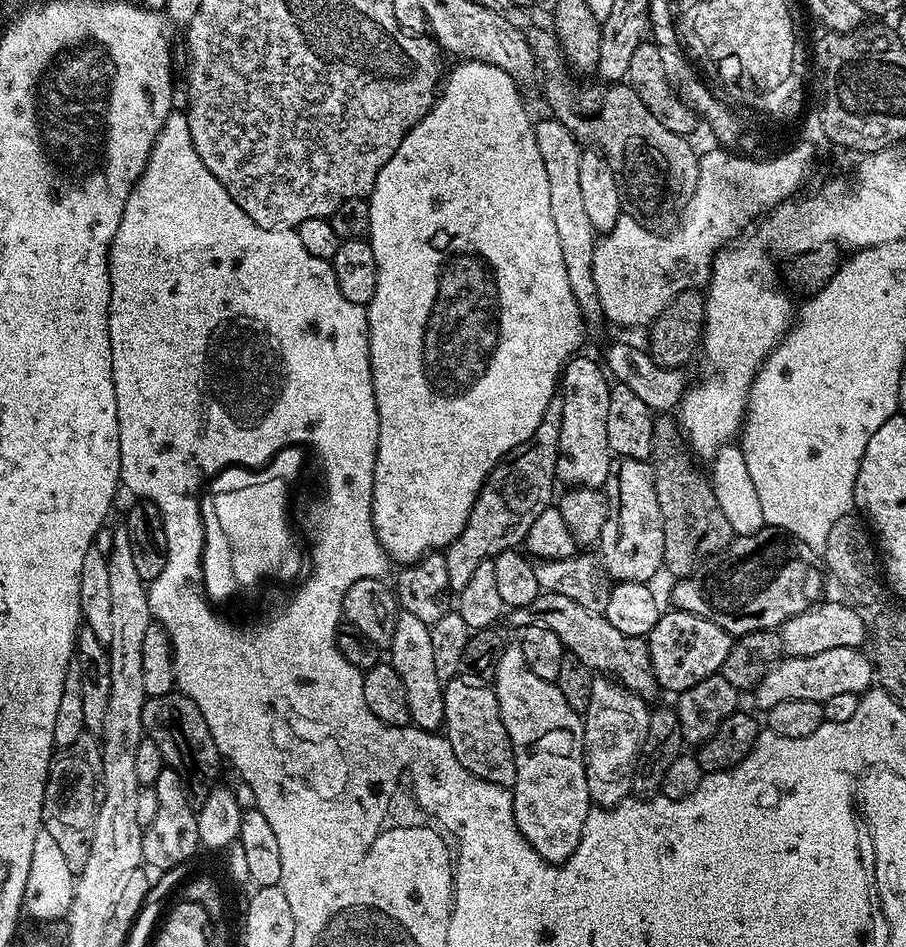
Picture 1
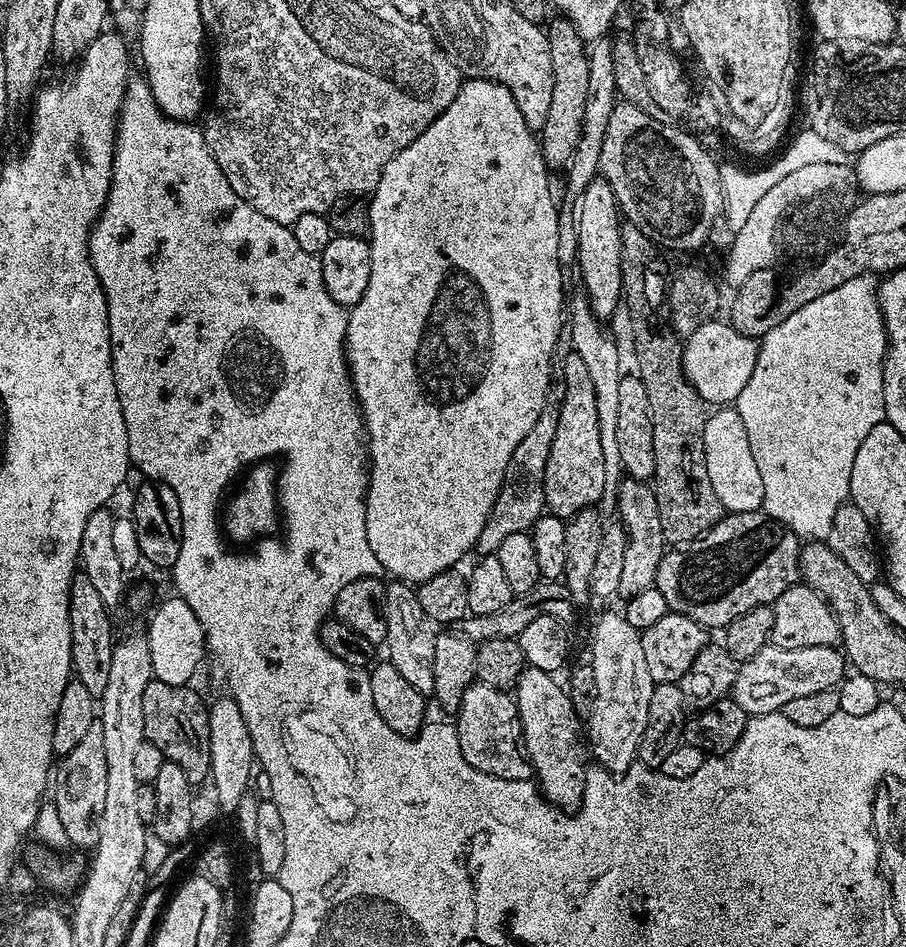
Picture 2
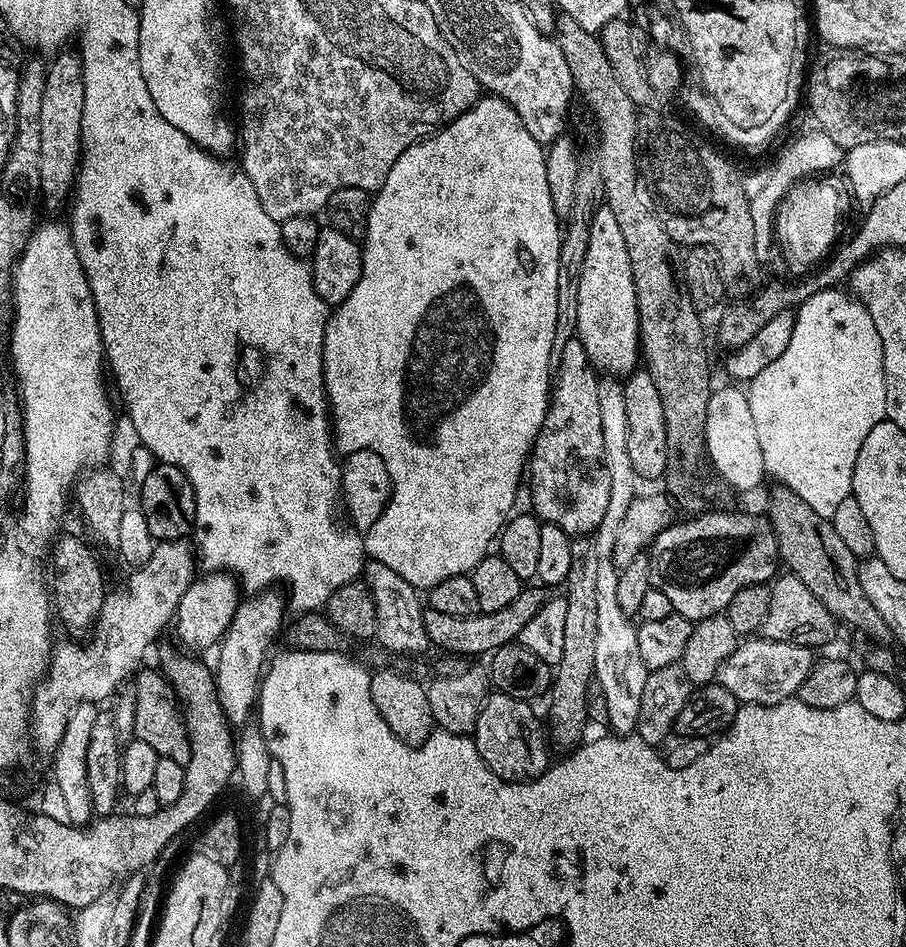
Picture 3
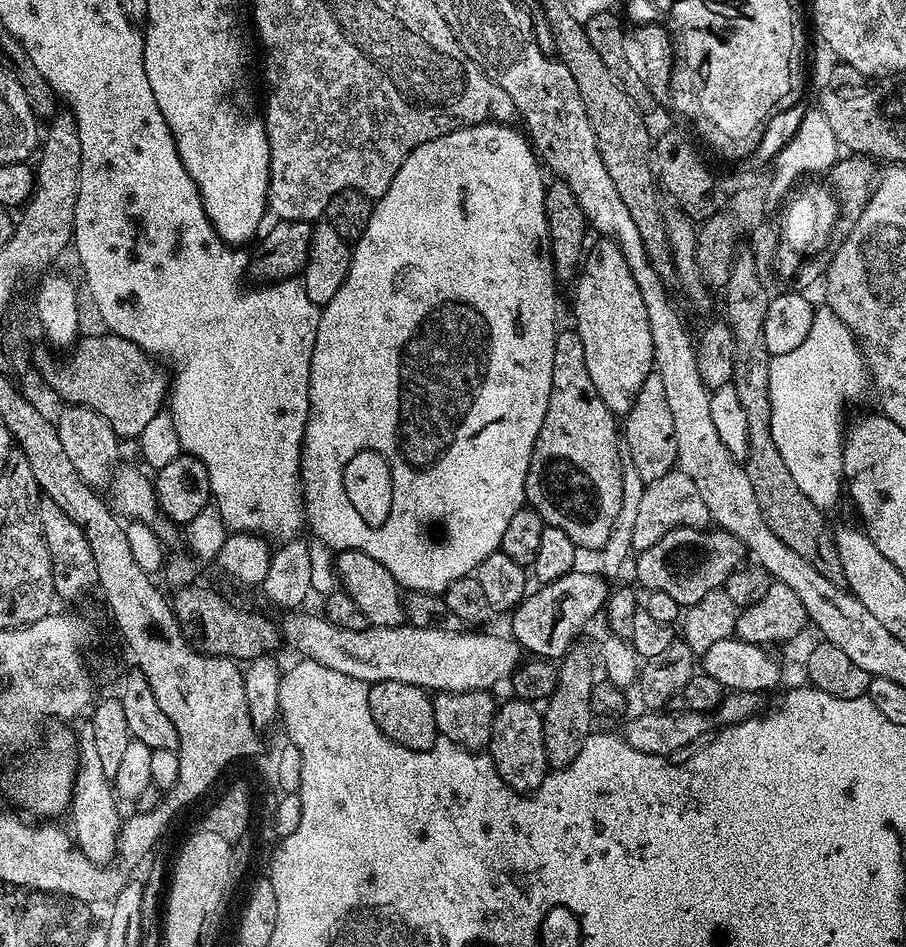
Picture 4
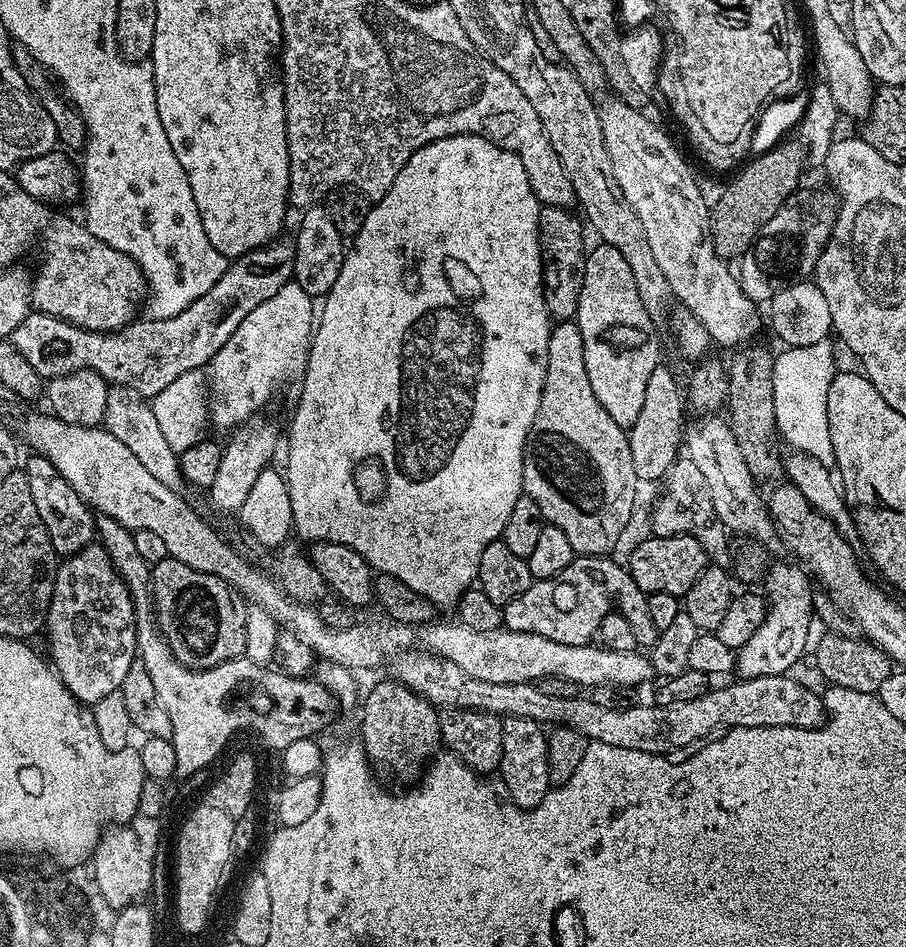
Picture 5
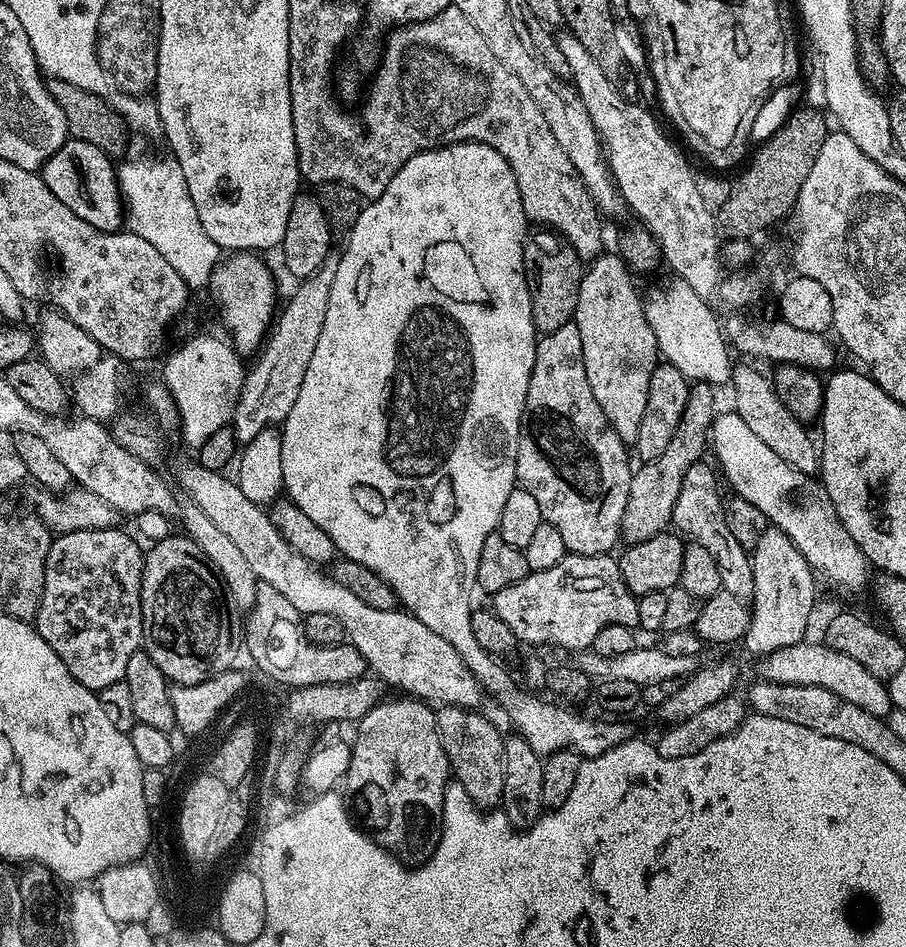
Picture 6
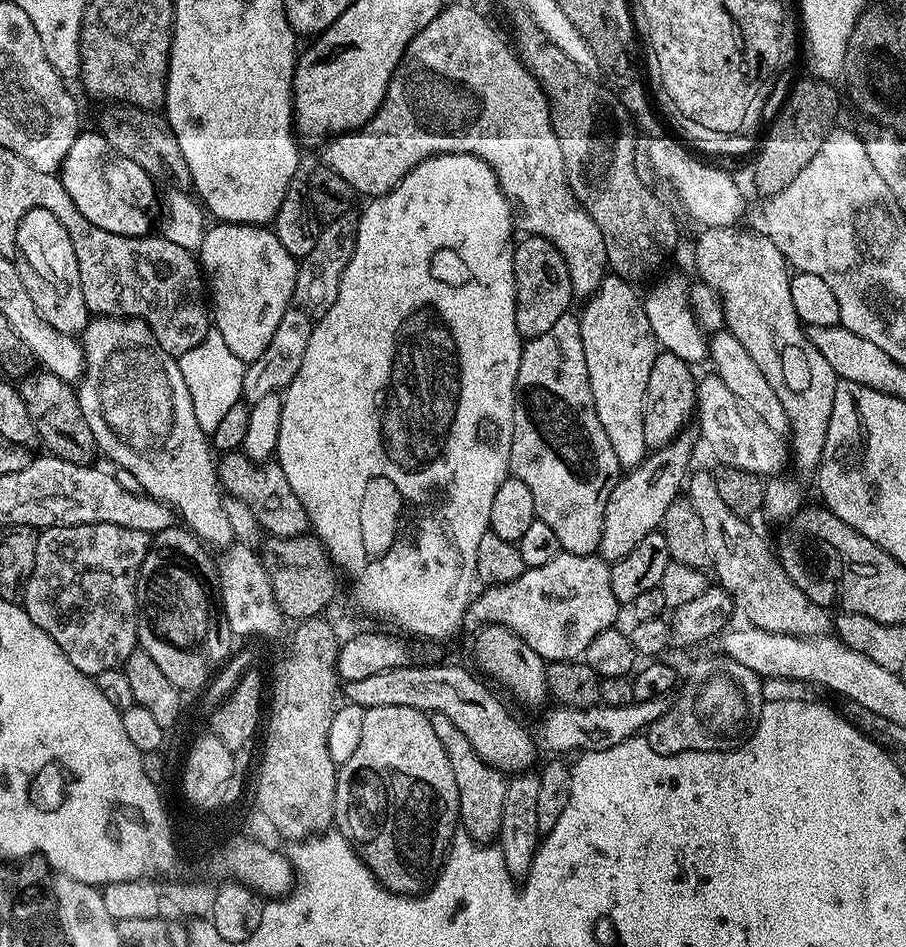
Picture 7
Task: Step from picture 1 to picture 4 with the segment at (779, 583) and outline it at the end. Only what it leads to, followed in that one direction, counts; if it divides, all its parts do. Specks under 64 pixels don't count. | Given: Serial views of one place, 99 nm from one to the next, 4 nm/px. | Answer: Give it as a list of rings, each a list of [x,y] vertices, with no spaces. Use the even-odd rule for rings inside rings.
[[[672,528],[670,534],[666,534],[654,546],[650,546],[645,552],[639,553],[636,559],[636,576],[640,579],[639,587],[648,592],[661,592],[670,594],[674,602],[681,606],[697,604],[706,598],[706,594],[723,589],[728,576],[741,567],[746,553],[742,542],[734,538],[734,534],[719,530],[701,530],[699,528]]]

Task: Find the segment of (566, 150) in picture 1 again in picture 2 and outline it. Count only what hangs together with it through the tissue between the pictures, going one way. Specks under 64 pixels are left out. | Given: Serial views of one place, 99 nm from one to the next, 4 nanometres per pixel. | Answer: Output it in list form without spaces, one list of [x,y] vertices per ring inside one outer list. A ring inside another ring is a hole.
[[[583,291],[571,293],[566,304],[566,316],[570,323],[567,332],[572,336],[572,350],[582,358],[583,364],[588,367],[590,378],[594,381],[594,399],[598,405],[598,435],[602,438],[602,462],[606,466],[606,482],[599,502],[601,513],[616,512],[616,499],[620,482],[625,475],[622,458],[618,454],[618,382],[622,375],[620,369],[620,348],[616,340],[607,332],[605,321],[599,320],[590,306],[588,297]],[[572,320],[572,325],[571,324]]]

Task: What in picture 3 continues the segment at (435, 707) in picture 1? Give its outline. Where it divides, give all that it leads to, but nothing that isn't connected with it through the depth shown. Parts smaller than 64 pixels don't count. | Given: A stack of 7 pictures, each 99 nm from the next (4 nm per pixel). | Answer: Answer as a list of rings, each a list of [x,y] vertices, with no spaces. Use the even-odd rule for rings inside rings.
[[[369,559],[365,563],[362,582],[374,598],[374,610],[378,610],[378,630],[375,643],[381,644],[388,652],[424,652],[429,651],[428,635],[424,625],[424,609],[421,593],[402,574],[382,566],[382,562]]]

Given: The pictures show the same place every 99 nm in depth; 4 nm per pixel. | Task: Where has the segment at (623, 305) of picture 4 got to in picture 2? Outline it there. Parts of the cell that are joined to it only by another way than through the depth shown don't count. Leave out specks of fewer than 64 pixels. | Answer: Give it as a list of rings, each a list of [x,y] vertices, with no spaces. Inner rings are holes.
[[[597,178],[589,182],[578,196],[580,213],[576,219],[578,230],[578,250],[576,259],[578,269],[584,275],[582,291],[588,297],[590,306],[599,320],[607,321],[608,316],[616,312],[616,307],[621,307],[624,294],[624,279],[622,278],[622,213],[620,202],[617,200],[610,182]]]

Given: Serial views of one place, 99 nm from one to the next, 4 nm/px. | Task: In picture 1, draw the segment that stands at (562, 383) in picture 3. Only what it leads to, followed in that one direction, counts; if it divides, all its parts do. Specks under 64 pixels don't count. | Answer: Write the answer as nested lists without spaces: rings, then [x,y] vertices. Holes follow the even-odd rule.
[[[577,354],[566,360],[558,381],[558,394],[562,398],[562,434],[556,479],[561,485],[573,488],[603,489],[606,474],[610,474],[610,462],[614,459],[606,442],[610,380],[601,361],[599,364],[584,355]]]

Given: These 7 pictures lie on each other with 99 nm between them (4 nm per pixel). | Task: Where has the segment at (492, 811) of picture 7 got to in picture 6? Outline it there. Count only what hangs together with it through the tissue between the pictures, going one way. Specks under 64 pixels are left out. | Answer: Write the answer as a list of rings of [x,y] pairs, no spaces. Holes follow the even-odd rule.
[[[440,704],[435,709],[438,738],[442,742],[442,750],[446,750],[446,758],[451,775],[455,783],[470,794],[472,803],[481,810],[492,810],[504,799],[502,778],[506,778],[506,762],[504,761],[504,736],[484,716],[479,716],[479,711],[471,708],[460,708],[456,704]]]

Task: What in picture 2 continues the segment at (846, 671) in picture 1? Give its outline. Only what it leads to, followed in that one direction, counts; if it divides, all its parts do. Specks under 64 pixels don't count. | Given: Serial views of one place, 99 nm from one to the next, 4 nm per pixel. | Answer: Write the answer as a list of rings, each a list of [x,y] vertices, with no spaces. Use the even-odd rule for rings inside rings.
[[[769,642],[762,646],[762,650],[758,650],[758,654],[737,667],[730,696],[749,716],[761,716],[783,710],[786,702],[794,702],[794,698],[818,694],[822,690],[833,690],[845,675],[846,657],[839,647],[783,648]]]

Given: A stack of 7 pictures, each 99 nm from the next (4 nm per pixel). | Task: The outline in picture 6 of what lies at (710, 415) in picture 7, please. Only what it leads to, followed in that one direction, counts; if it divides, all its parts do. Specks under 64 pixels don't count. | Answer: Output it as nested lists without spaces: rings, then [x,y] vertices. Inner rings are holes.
[[[735,410],[721,411],[716,421],[712,423],[710,452],[716,455],[715,463],[723,479],[724,476],[728,479],[729,486],[733,488],[731,491],[746,502],[758,506],[758,510],[766,514],[769,525],[782,530],[786,538],[794,542],[794,546],[798,546],[802,558],[806,558],[806,562],[812,567],[817,577],[825,576],[830,583],[837,584],[844,592],[860,592],[867,586],[868,572],[870,573],[868,559],[864,557],[862,550],[854,542],[854,538],[850,538],[846,526],[842,526],[834,510],[834,502],[830,502],[830,494],[826,494],[823,483],[816,476],[802,474],[794,470],[794,466],[782,462],[782,458],[778,458],[778,454],[774,454],[774,450],[770,450],[770,446],[766,446],[766,442],[758,439],[754,435],[754,430],[750,430],[750,426],[742,422],[742,418]]]

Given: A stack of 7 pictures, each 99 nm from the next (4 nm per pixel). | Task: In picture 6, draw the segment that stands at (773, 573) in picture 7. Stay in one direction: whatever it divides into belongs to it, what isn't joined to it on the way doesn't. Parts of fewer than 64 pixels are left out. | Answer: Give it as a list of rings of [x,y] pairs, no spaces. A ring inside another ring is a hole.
[[[692,464],[690,470],[686,470],[686,478],[682,478],[682,490],[678,490],[678,502],[674,502],[671,527],[689,541],[706,546],[720,571],[721,589],[734,594],[734,598],[748,602],[752,599],[752,558],[749,549],[743,548],[738,538],[730,534],[730,526],[726,526],[725,501],[720,500],[720,488],[716,485],[718,472],[709,464]]]

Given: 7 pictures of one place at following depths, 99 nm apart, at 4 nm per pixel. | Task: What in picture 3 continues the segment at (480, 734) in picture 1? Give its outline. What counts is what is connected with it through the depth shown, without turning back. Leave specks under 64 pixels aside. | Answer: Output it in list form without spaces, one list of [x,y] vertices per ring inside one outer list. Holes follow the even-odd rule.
[[[492,690],[484,699],[476,719],[474,739],[482,762],[486,762],[491,772],[509,782],[535,780],[550,767],[549,745],[546,743],[545,733],[544,736],[540,733],[536,712],[531,707],[533,705],[529,701],[519,700],[511,697],[510,694]]]

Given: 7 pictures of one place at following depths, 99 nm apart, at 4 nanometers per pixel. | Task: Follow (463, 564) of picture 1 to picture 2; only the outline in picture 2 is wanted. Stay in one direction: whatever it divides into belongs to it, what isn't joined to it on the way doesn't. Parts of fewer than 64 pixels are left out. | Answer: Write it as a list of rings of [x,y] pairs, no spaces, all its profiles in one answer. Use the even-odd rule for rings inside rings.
[[[561,330],[550,362],[550,378],[542,410],[538,410],[538,418],[534,421],[534,426],[530,426],[526,438],[522,438],[514,454],[510,454],[510,462],[506,462],[506,474],[502,478],[498,498],[494,498],[494,506],[490,510],[490,516],[486,518],[486,526],[482,526],[482,532],[478,534],[475,551],[480,556],[493,555],[509,534],[528,532],[532,523],[545,511],[546,458],[550,454],[550,442],[554,442],[554,433],[558,431],[558,414],[562,414],[562,401],[566,398],[566,374],[562,374],[562,366],[572,351],[571,334],[567,330]]]

